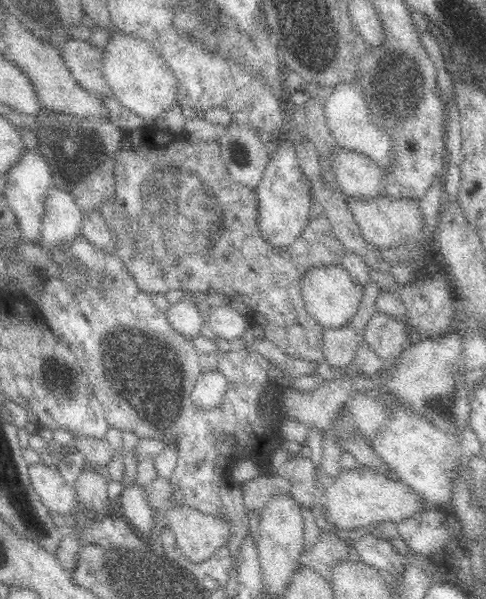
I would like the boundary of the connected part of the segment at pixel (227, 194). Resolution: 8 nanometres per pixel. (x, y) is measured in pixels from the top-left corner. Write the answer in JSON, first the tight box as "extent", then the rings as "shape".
{"extent":[99,131,345,362],"shape":[[[122,131],[122,136],[119,138],[119,147],[116,151],[116,156],[114,157],[114,164],[111,170],[111,179],[113,184],[113,191],[112,194],[106,199],[106,202],[101,206],[101,211],[99,212],[100,215],[103,217],[103,219],[106,221],[106,224],[108,225],[109,231],[112,235],[112,240],[114,241],[114,247],[115,251],[113,251],[113,254],[117,256],[121,263],[123,264],[123,267],[127,270],[127,273],[133,278],[133,281],[135,282],[135,285],[137,286],[137,289],[143,293],[149,293],[152,294],[154,297],[159,293],[167,293],[169,289],[175,291],[177,289],[180,289],[181,291],[184,291],[186,293],[197,293],[197,292],[203,292],[203,293],[218,293],[222,292],[223,294],[226,294],[227,297],[231,297],[233,300],[237,300],[237,306],[239,306],[243,311],[244,310],[253,310],[257,311],[257,326],[261,326],[264,331],[264,337],[267,338],[269,341],[272,341],[278,349],[282,353],[287,353],[293,358],[298,358],[299,360],[303,361],[307,359],[307,361],[313,362],[313,361],[324,361],[324,347],[323,347],[323,331],[324,329],[311,317],[308,315],[308,313],[304,310],[303,302],[301,299],[300,294],[300,279],[302,278],[302,275],[310,268],[310,267],[317,267],[317,266],[329,266],[329,265],[342,265],[343,258],[345,257],[345,248],[342,246],[342,243],[340,242],[340,239],[337,238],[337,236],[334,234],[334,231],[332,230],[332,225],[330,224],[330,221],[325,217],[325,215],[321,215],[316,220],[313,220],[310,224],[307,223],[305,229],[302,231],[302,234],[297,237],[295,240],[295,243],[289,247],[289,249],[285,249],[285,251],[276,251],[276,249],[270,249],[268,245],[262,241],[261,236],[259,235],[258,229],[257,229],[257,192],[253,191],[252,189],[249,189],[247,187],[243,187],[241,184],[235,182],[232,180],[232,177],[230,176],[230,173],[227,170],[226,163],[223,159],[223,156],[220,153],[220,145],[218,140],[207,140],[207,141],[196,141],[193,142],[191,139],[187,138],[187,134],[182,135],[181,133],[174,133],[171,135],[171,133],[164,132],[159,133],[159,131],[135,131],[135,135],[139,135],[139,139],[143,139],[143,147],[135,147],[135,143],[131,143],[131,133]]]}

